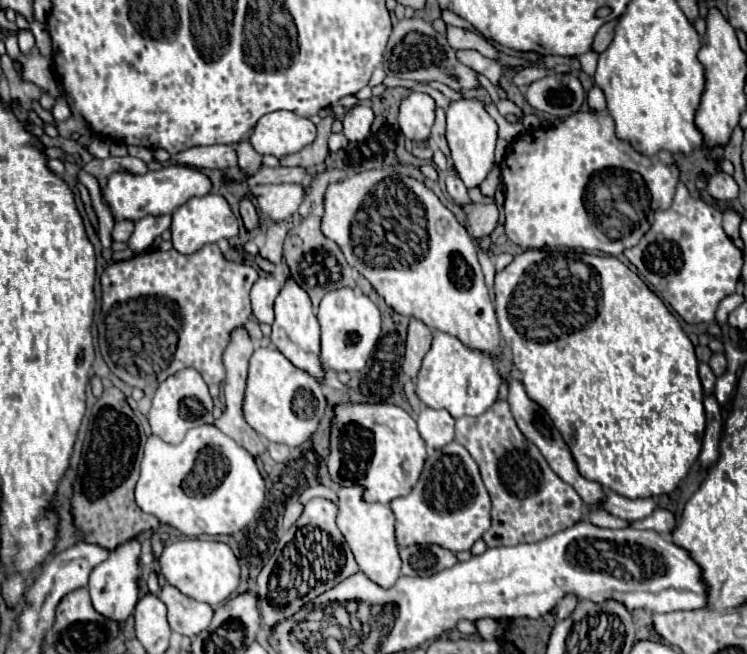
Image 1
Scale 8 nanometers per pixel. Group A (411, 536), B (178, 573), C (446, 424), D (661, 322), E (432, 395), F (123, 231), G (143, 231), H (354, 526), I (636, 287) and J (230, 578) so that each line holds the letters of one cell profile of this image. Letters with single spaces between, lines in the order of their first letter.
A
B J
C
D I
E
F
G
H

